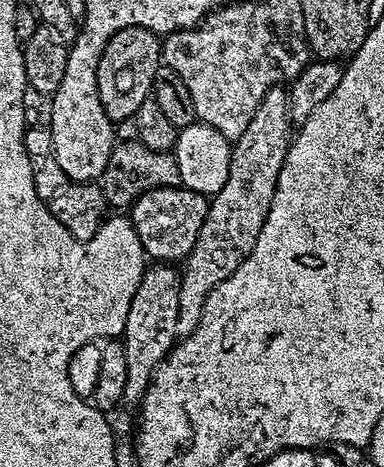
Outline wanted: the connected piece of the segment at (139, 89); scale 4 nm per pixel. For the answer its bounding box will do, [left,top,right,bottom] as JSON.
[96,26,162,124]

